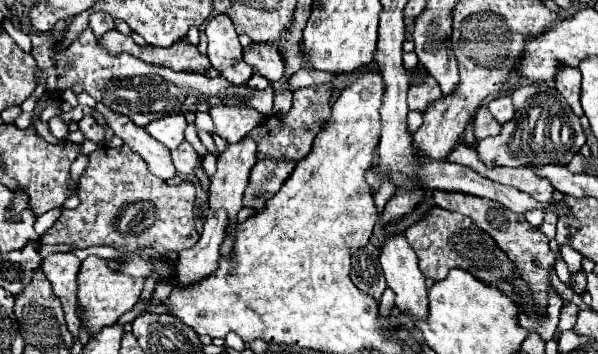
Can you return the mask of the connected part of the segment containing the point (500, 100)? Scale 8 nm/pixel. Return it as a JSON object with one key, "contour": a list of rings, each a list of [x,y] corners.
{"contour":[[[497,97],[493,101],[487,103],[491,115],[499,121],[499,123],[507,123],[509,119],[513,119],[515,115],[515,109],[513,109],[513,103],[511,103],[511,97]]]}

